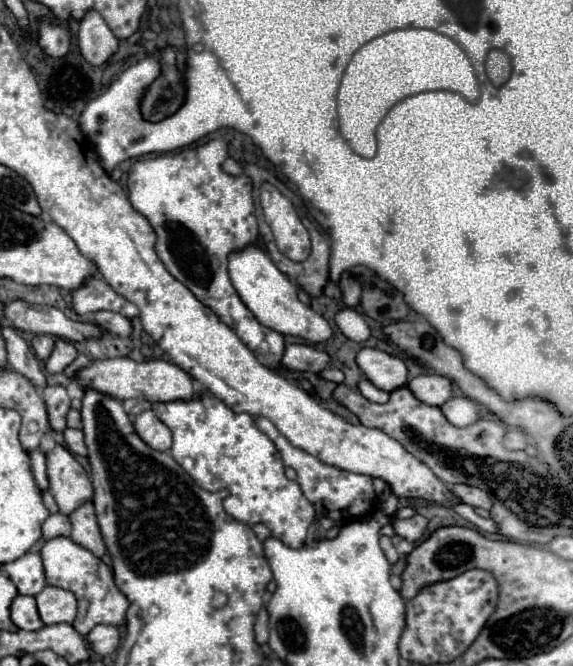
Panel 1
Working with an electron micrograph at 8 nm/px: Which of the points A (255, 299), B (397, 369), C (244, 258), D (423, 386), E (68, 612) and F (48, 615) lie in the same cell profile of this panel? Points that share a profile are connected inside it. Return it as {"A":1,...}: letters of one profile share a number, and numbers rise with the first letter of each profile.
{"A":1,"B":2,"C":1,"D":3,"E":4,"F":4}

